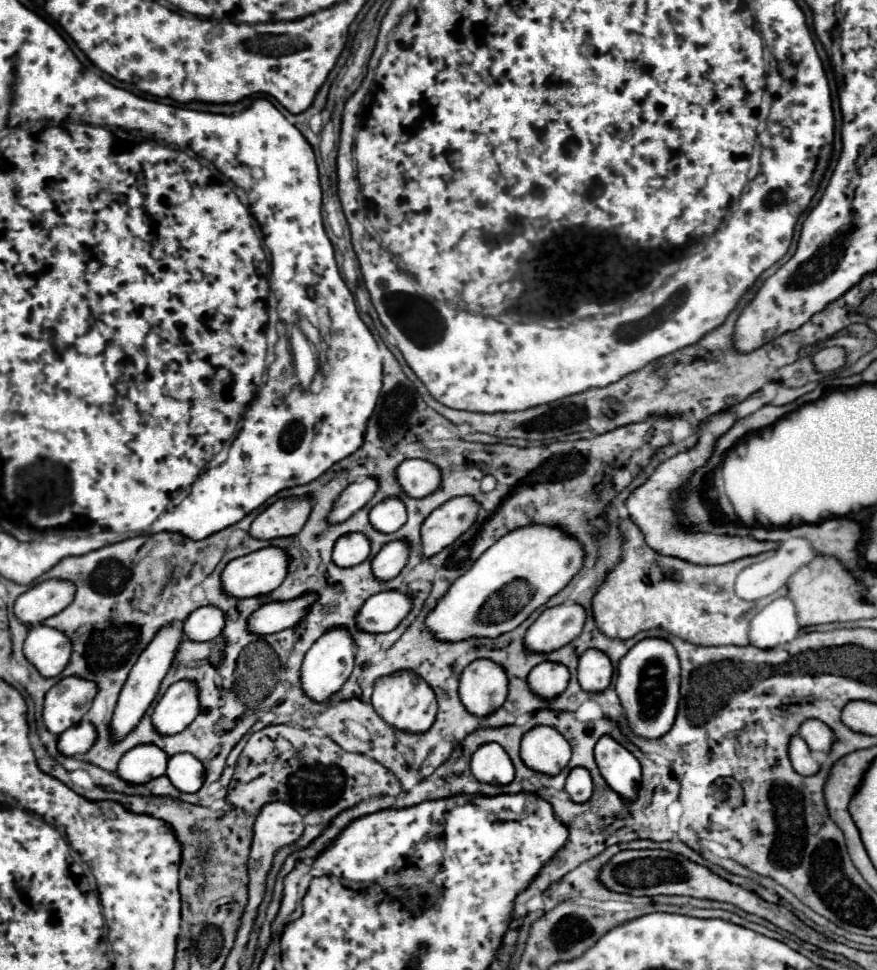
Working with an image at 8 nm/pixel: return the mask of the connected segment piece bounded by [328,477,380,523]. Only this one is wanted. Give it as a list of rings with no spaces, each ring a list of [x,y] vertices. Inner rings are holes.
[[[362,477],[354,483],[350,483],[342,495],[338,497],[332,513],[328,515],[328,519],[332,523],[340,523],[340,521],[346,521],[352,513],[356,513],[358,509],[362,509],[370,499],[372,495],[376,493],[378,489],[378,479],[376,477]]]

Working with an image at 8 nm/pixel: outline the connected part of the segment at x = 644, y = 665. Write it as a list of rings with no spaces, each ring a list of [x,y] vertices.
[[[648,637],[638,641],[620,659],[616,693],[622,701],[628,723],[636,735],[658,739],[666,731],[670,731],[680,699],[680,659],[672,643],[660,637]]]

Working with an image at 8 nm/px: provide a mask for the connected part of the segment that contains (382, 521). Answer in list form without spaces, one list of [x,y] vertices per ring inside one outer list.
[[[384,499],[370,511],[370,523],[382,533],[394,533],[406,523],[406,507],[402,499]]]

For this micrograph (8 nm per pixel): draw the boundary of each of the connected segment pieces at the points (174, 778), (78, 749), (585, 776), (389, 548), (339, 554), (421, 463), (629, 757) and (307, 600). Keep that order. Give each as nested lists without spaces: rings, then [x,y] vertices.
[[[172,755],[168,759],[168,779],[184,793],[196,793],[204,783],[204,765],[194,755]]]
[[[84,719],[78,725],[72,725],[70,729],[66,729],[58,737],[58,749],[62,755],[68,755],[68,757],[88,751],[92,743],[96,743],[96,727],[92,727],[92,723]]]
[[[574,767],[566,779],[566,787],[564,787],[570,795],[572,801],[576,803],[584,803],[592,797],[594,791],[594,783],[590,777],[590,771],[586,767]]]
[[[400,539],[386,543],[382,547],[382,551],[372,561],[374,575],[382,581],[396,577],[404,569],[404,565],[408,563],[408,555],[410,555],[408,543],[400,543]]]
[[[348,533],[336,541],[332,559],[338,567],[354,567],[354,565],[366,561],[368,555],[370,555],[368,537],[360,535],[360,533]]]
[[[406,459],[400,463],[398,481],[410,497],[424,497],[440,487],[440,467],[426,459]]]
[[[602,735],[594,747],[596,763],[606,783],[624,799],[636,799],[640,785],[638,759],[610,735]]]
[[[300,595],[300,599],[288,599],[288,603],[266,603],[254,611],[248,619],[248,629],[256,635],[272,635],[294,627],[304,619],[304,611],[312,607],[316,595]]]

